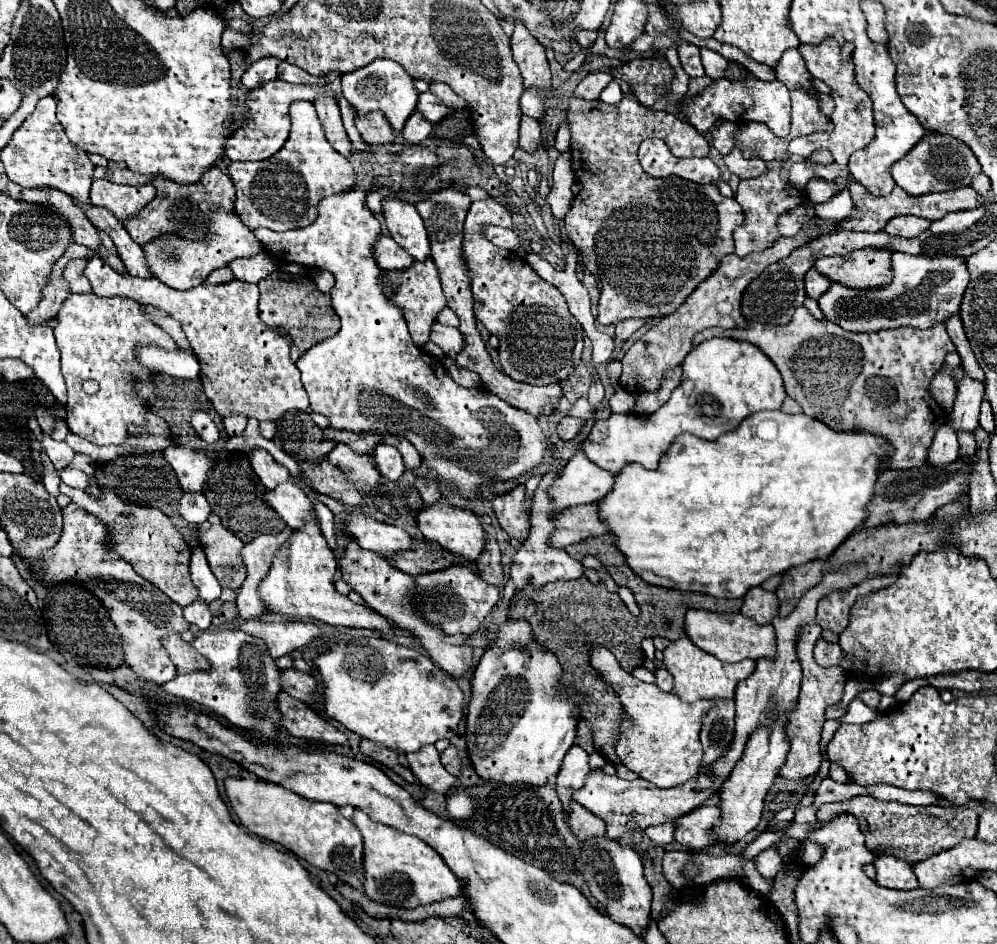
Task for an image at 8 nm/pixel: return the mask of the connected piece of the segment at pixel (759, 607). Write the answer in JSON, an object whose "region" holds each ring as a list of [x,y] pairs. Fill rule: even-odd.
{"region":[[[753,587],[745,595],[741,611],[743,615],[755,619],[759,625],[767,625],[779,615],[779,599],[773,591],[765,591],[763,587]]]}

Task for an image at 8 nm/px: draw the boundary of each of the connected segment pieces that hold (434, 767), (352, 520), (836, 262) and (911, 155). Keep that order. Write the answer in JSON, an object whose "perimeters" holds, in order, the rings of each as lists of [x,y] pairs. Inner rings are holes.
{"perimeters":[[[[433,745],[421,747],[419,751],[406,754],[410,770],[421,781],[421,785],[429,787],[435,793],[447,793],[457,781],[439,761],[439,753]]],[[[347,515],[345,519],[345,533],[359,539],[363,549],[369,549],[377,555],[391,557],[401,551],[411,551],[415,539],[405,533],[397,525],[389,525],[383,521],[375,521],[365,515]]],[[[860,249],[847,256],[821,257],[815,263],[815,267],[831,281],[837,281],[847,287],[867,289],[867,287],[881,287],[891,279],[889,263],[891,263],[891,251]]],[[[927,133],[921,139],[921,143],[917,143],[913,147],[913,151],[907,153],[907,157],[899,159],[891,167],[891,175],[893,175],[895,183],[913,197],[933,193],[933,191],[959,189],[965,183],[969,185],[973,175],[977,175],[979,171],[981,171],[981,167],[979,167],[979,161],[975,159],[973,151],[963,141],[953,139],[949,135],[941,135],[941,133]],[[965,171],[967,171],[967,177],[965,177]]]]}

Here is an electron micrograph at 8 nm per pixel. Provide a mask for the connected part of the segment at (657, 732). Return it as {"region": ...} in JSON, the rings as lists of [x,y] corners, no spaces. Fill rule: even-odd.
{"region":[[[595,647],[591,653],[591,665],[613,685],[627,713],[623,731],[619,733],[619,741],[615,745],[623,765],[655,787],[675,787],[697,777],[703,755],[699,747],[701,719],[709,707],[715,707],[715,701],[687,703],[675,693],[665,693],[657,685],[643,683],[631,673],[623,671],[615,655],[605,647]]]}

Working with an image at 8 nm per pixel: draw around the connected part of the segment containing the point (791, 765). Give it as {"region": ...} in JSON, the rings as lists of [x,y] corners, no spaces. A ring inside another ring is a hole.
{"region":[[[807,625],[799,633],[797,641],[797,657],[803,667],[803,681],[801,681],[801,693],[797,699],[795,709],[791,711],[789,725],[787,725],[787,737],[791,741],[791,751],[787,755],[787,761],[783,769],[779,769],[779,775],[785,779],[801,779],[807,775],[817,773],[821,765],[821,753],[819,753],[819,741],[821,741],[821,727],[825,723],[825,709],[831,703],[837,703],[843,697],[843,687],[847,681],[847,673],[843,667],[819,667],[813,659],[813,647],[815,641],[821,635],[821,627]]]}

